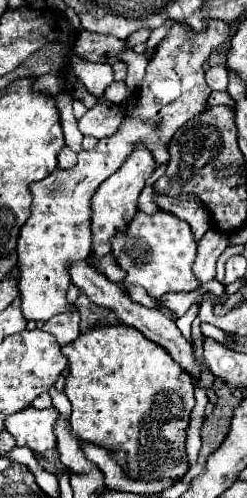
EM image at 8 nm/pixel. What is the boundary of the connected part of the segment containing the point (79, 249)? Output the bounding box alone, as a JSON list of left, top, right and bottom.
[16,19,230,321]

